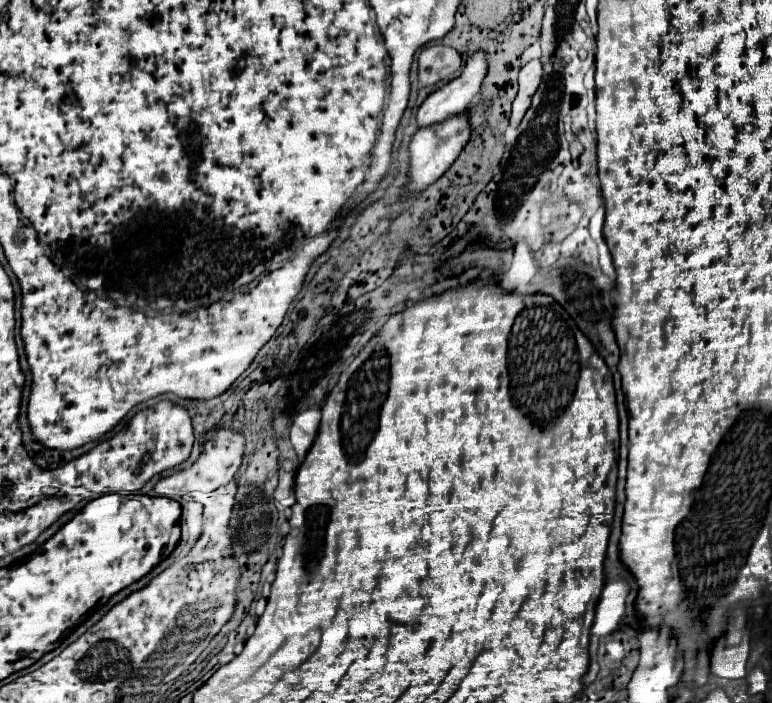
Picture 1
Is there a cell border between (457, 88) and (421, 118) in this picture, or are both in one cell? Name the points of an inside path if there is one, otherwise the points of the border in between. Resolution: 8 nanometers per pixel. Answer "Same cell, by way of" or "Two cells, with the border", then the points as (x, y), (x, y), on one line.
Same cell, by way of (442, 108)

